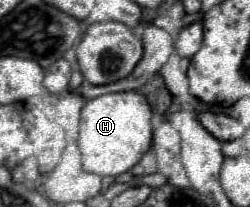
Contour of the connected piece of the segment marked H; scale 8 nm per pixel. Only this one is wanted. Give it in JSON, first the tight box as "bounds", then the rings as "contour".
{"bounds":[66,91,152,176],"contour":[[[136,91],[116,92],[86,100],[82,108],[82,120],[74,138],[66,134],[66,148],[76,146],[82,154],[82,164],[86,172],[96,172],[100,176],[118,176],[128,172],[142,156],[152,148],[152,110],[146,96]]]}

